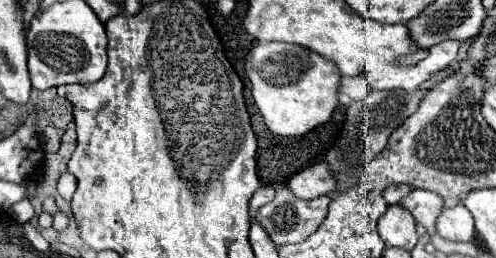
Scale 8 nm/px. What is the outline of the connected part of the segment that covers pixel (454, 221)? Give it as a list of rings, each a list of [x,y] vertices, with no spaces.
[[[462,205],[444,207],[436,221],[438,235],[448,241],[472,241],[476,237],[474,233],[474,219],[470,211]]]

